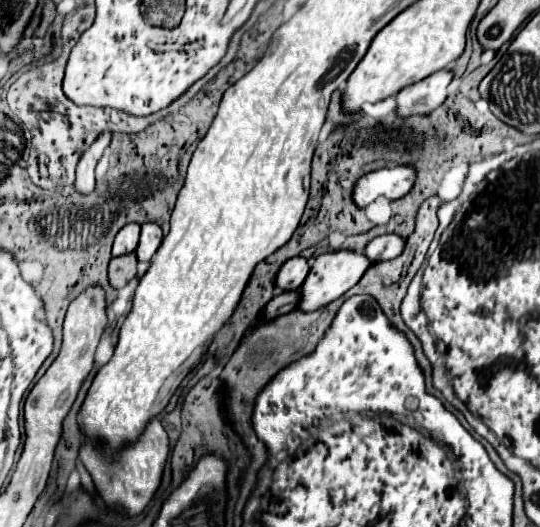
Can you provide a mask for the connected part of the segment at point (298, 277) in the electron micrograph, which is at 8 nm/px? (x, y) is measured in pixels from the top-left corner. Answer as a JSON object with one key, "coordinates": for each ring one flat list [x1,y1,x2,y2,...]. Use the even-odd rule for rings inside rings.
{"coordinates":[[295,256,283,264,283,268,277,274,277,288,283,292,287,290,299,290,299,286,305,282,309,274,309,262,303,256]]}

